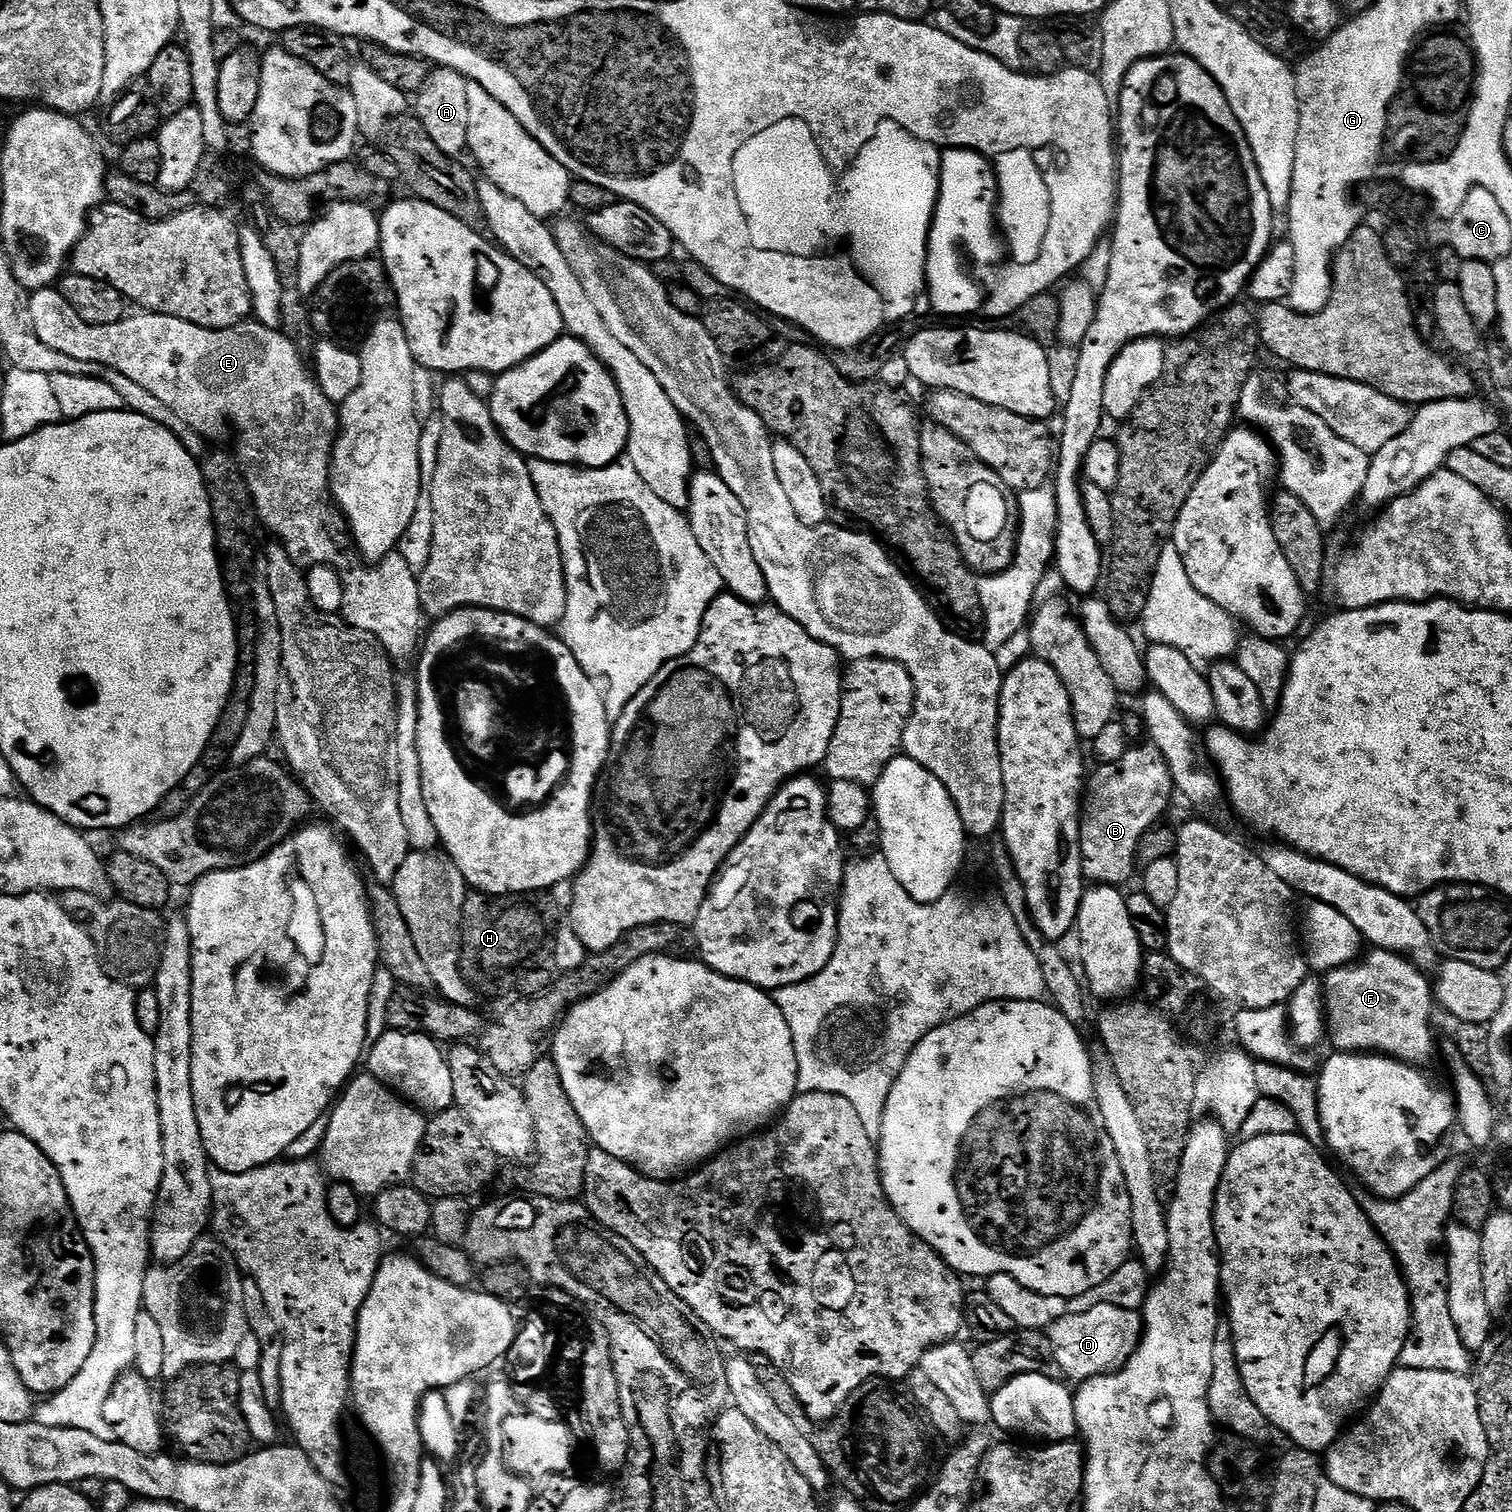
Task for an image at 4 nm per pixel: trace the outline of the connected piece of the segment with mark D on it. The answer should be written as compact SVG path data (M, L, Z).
M1099 1304L1082 1314L1061 1316L1047 1328L1046 1335L1052 1344L1055 1367L1061 1368L1069 1376L1069 1381L1083 1382L1119 1370L1140 1345L1144 1321L1139 1311L1131 1312L1122 1306Z

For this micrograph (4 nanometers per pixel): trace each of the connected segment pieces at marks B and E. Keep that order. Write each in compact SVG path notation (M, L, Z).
M1140 742L1135 746L1129 747L1128 751L1122 754L1122 758L1118 758L1109 764L1100 764L1097 772L1087 777L1086 787L1082 793L1082 807L1080 810L1080 857L1082 858L1082 866L1084 867L1084 875L1093 885L1111 884L1113 886L1124 886L1124 883L1132 876L1132 871L1137 871L1138 861L1136 851L1138 850L1138 842L1142 838L1142 834L1146 834L1146 830L1150 830L1161 819L1160 816L1168 808L1168 803L1174 797L1174 785L1172 783L1172 775L1170 774L1170 766L1166 766L1166 758L1162 758L1162 750L1158 750L1151 742Z
M55 287L37 288L31 293L31 298L30 314L34 318L34 330L38 334L38 338L42 338L42 342L46 342L46 346L50 346L50 350L58 350L58 354L66 354L70 358L78 358L82 362L101 364L126 374L126 378L131 378L134 382L138 382L138 386L150 390L150 394L154 394L154 398L159 398L169 410L174 410L174 414L178 414L178 418L182 418L182 422L186 422L186 426L190 426L190 430L194 430L209 441L215 442L232 424L233 430L236 431L234 455L239 463L241 472L244 473L244 481L252 495L252 504L256 508L259 523L263 527L265 524L276 535L273 537L284 547L286 554L290 554L290 558L294 563L300 565L301 568L307 570L319 564L325 564L339 574L344 587L344 610L342 615L350 626L374 634L374 638L378 638L378 642L382 642L382 646L387 650L393 661L400 662L415 650L416 643L420 640L420 620L425 619L424 610L420 607L418 574L410 570L410 566L406 566L406 558L402 558L398 554L387 556L384 560L375 561L373 566L371 563L365 562L360 553L356 551L347 523L342 519L339 511L330 503L330 457L332 448L336 445L336 434L340 427L337 405L332 404L330 398L326 398L326 394L322 394L320 383L310 371L309 365L308 368L304 365L305 357L294 347L290 342L290 338L284 335L280 328L267 328L265 324L259 322L245 322L233 328L210 330L202 326L194 326L182 318L170 318L157 312L144 312L139 314L140 316L129 315L127 318L119 320L118 323L110 326L90 326L82 318L78 318L74 306L70 306L70 302L66 302L66 298L62 298L62 294Z

